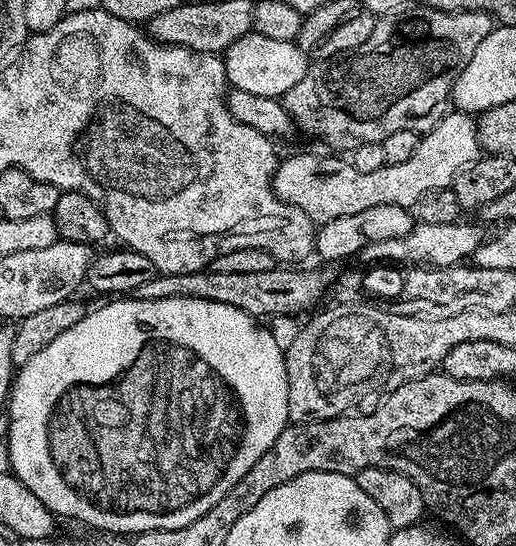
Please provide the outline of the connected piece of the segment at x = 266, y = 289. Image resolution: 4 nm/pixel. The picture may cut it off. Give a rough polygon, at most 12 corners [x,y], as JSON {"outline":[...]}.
{"outline":[[162,273],[143,299],[190,297],[258,319],[322,304],[329,273]]}

